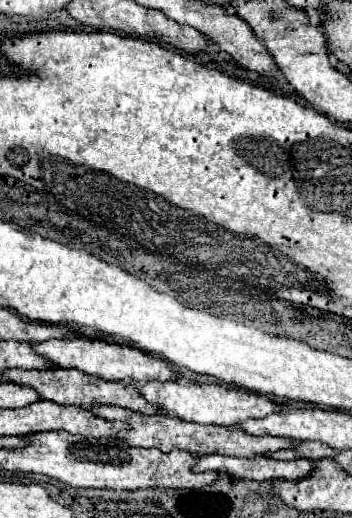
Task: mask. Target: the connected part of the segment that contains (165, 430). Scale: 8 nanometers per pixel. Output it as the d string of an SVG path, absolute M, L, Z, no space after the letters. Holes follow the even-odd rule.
M91 405L83 407L91 411L93 415L107 419L107 421L125 421L131 425L131 429L117 431L117 439L125 441L129 447L155 447L161 449L163 453L169 453L173 449L189 451L195 455L207 455L207 453L221 453L221 455L233 455L233 457L253 457L253 455L263 455L267 451L277 451L277 449L289 449L293 445L291 439L283 437L253 437L243 433L237 427L217 427L217 425L199 425L199 423L189 423L183 419L167 417L167 415L139 415L135 411L127 411L121 407L113 405ZM225 445L225 447L219 447ZM247 449L257 449L257 451L247 451Z

